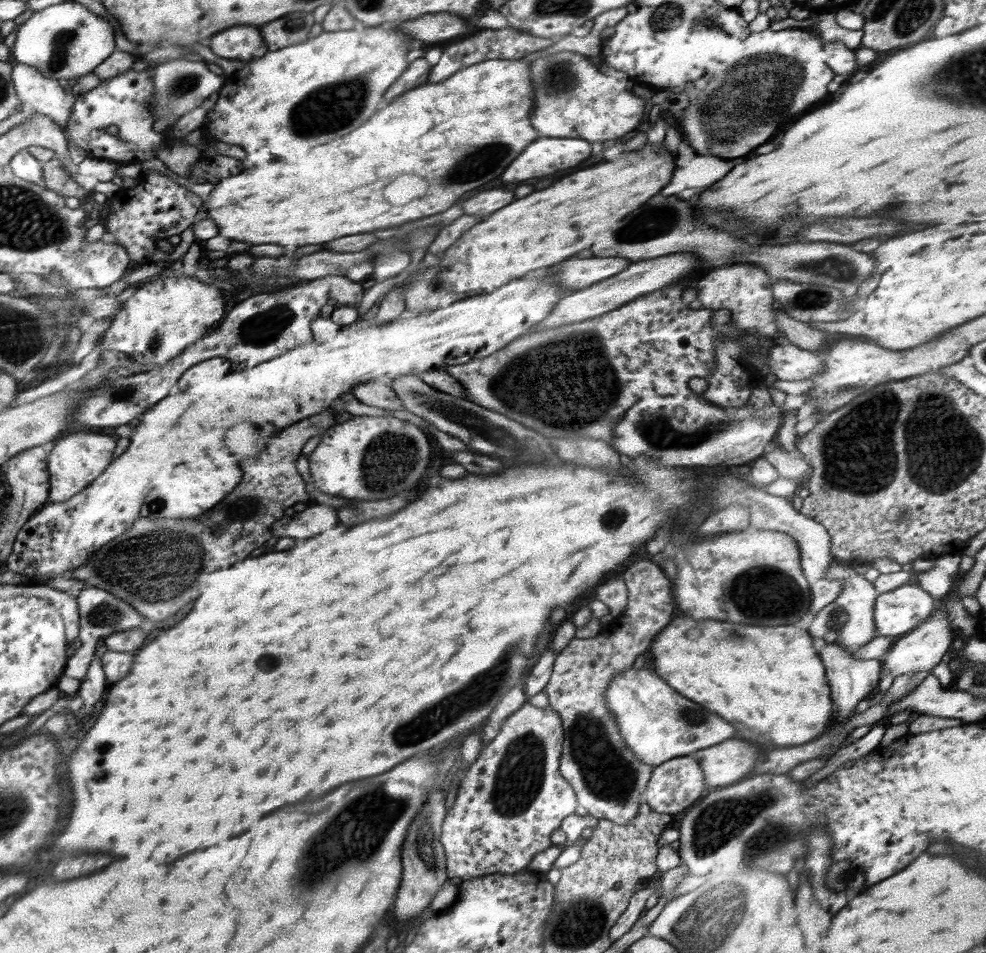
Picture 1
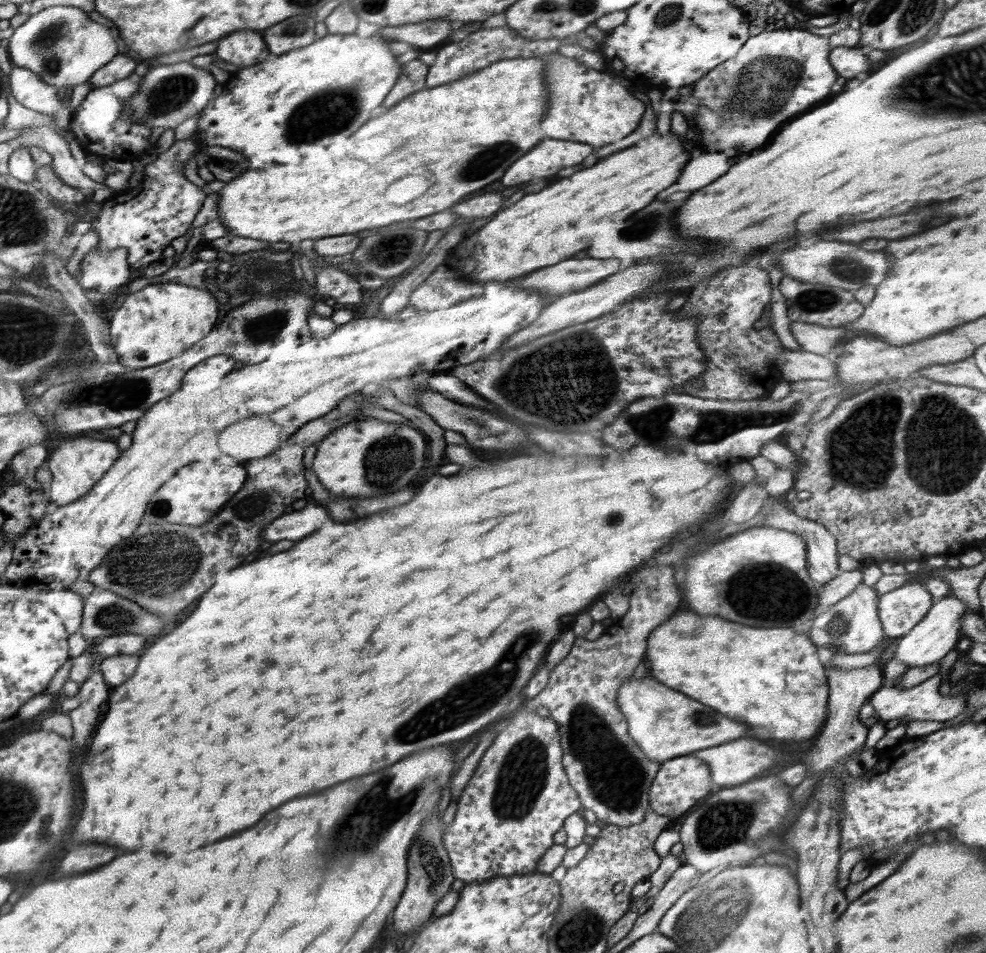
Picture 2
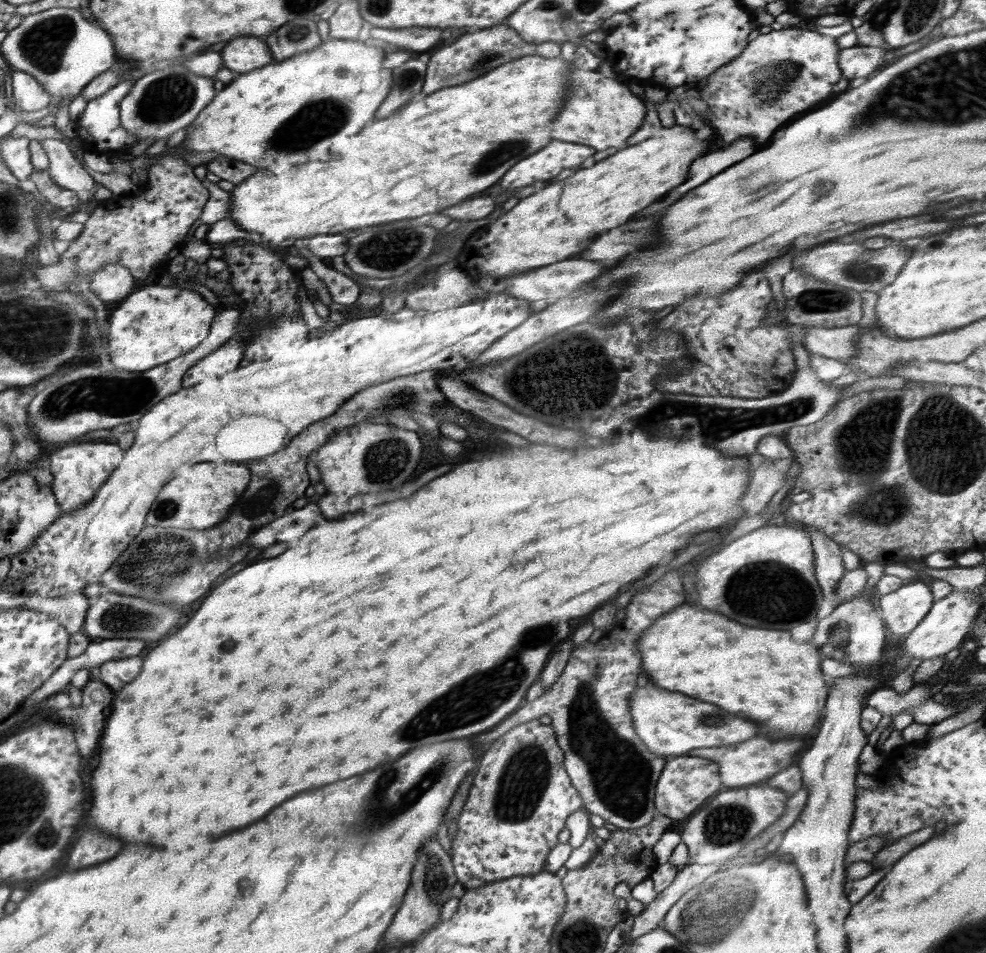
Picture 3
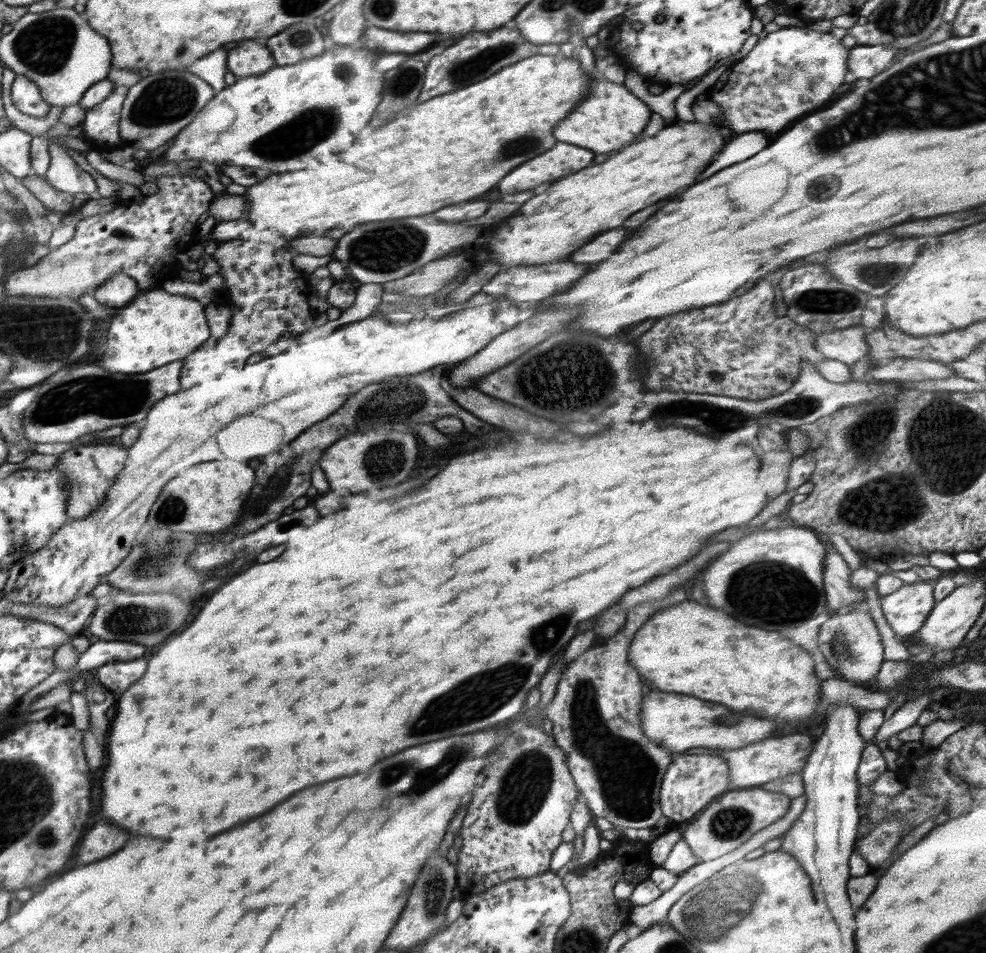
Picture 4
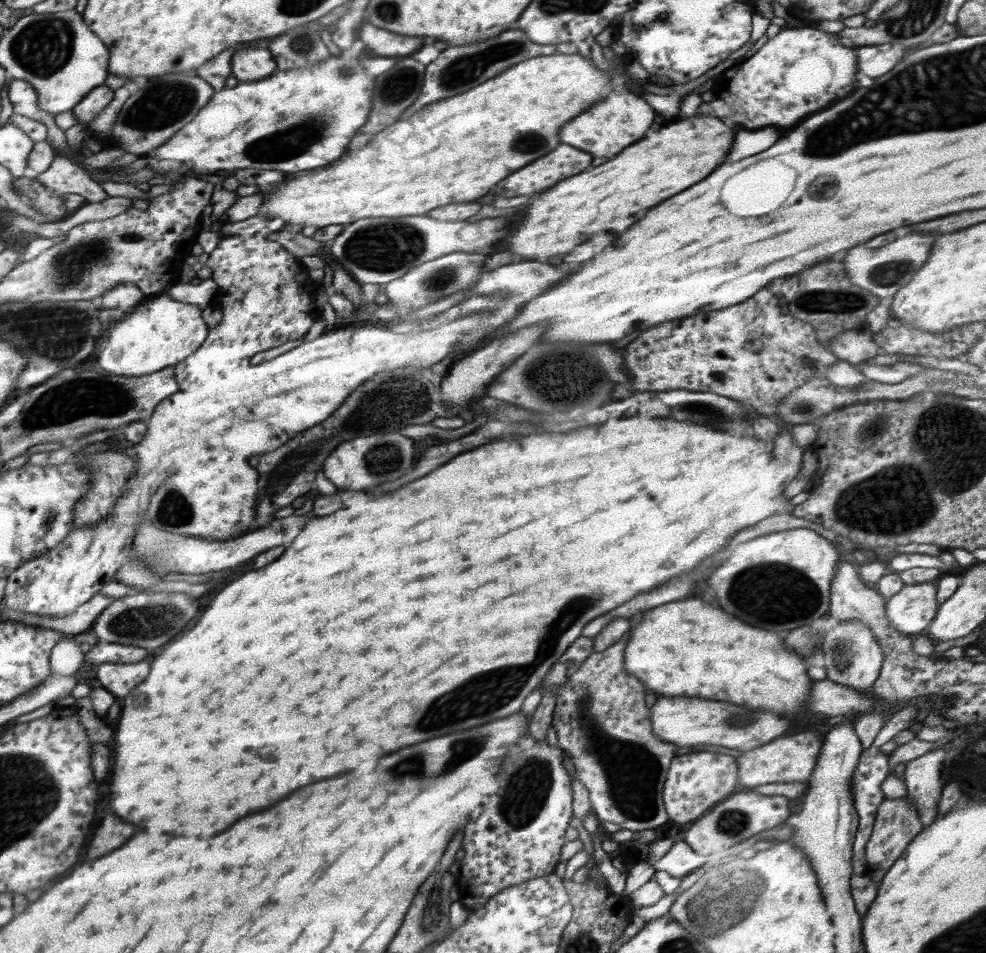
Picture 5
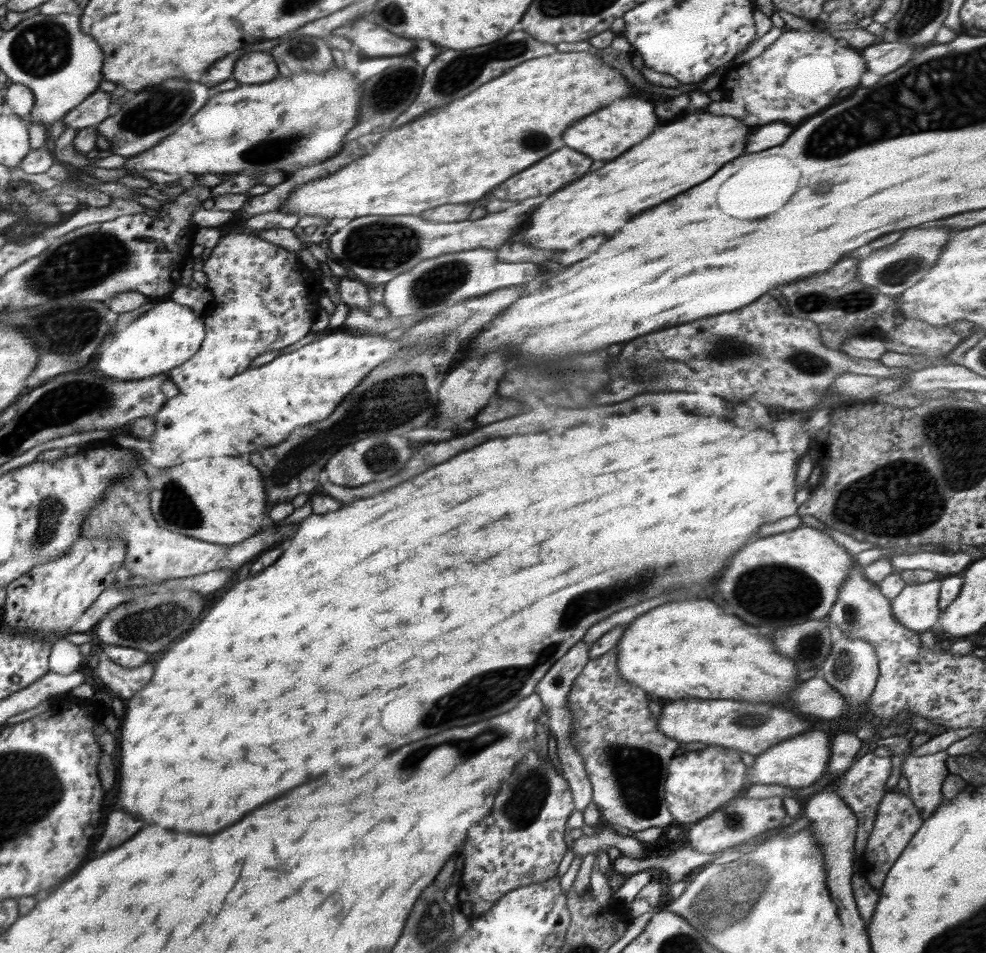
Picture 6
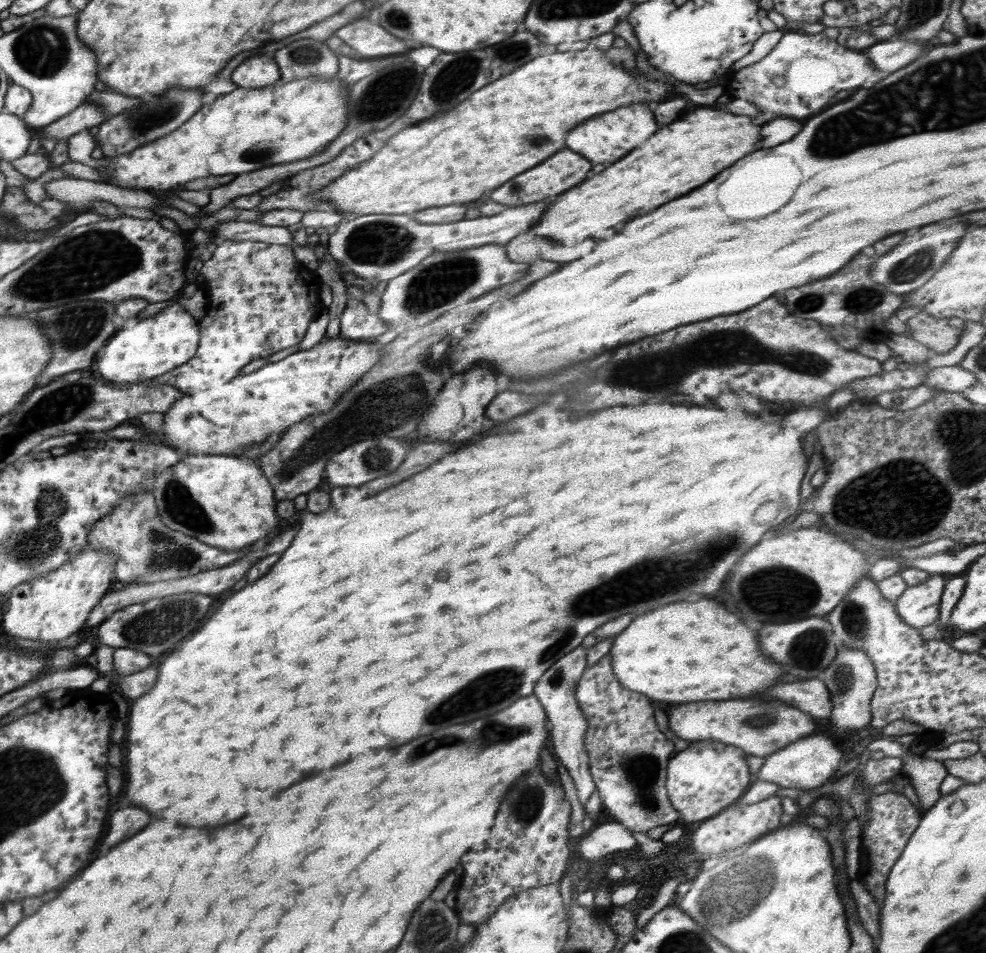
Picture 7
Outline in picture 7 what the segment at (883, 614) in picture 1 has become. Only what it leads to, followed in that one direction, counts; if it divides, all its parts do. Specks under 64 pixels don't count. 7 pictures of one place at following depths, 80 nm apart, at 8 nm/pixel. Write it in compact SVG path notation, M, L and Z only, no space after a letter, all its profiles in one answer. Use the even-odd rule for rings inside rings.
M932 574L928 580L916 586L907 587L900 598L894 602L898 616L907 625L916 629L937 623L944 587L944 575L936 574Z

